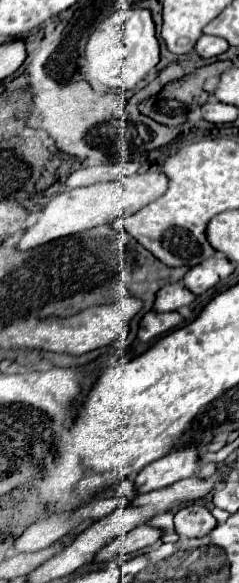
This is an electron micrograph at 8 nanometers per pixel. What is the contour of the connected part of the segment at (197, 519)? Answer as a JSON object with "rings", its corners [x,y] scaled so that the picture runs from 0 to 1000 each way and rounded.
{"rings":[[[795,863],[787,870],[753,870],[736,877],[728,901],[753,921],[854,921],[895,907],[904,890],[854,866]]]}

